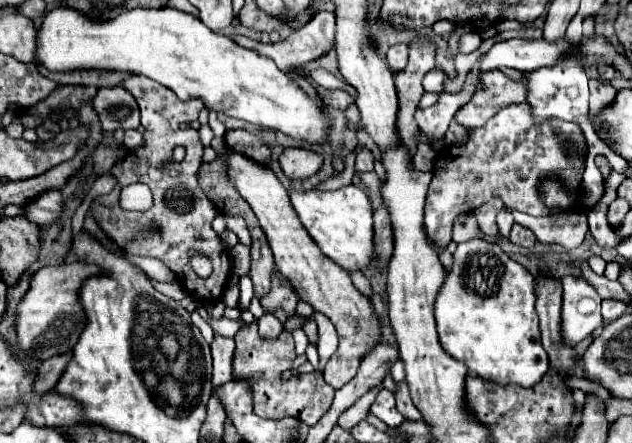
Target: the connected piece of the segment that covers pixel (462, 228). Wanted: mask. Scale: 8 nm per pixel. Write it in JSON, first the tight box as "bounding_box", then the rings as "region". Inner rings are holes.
{"bounding_box":[452,214,504,244],"region":[[[462,214],[460,218],[454,220],[454,236],[452,236],[452,240],[456,244],[460,244],[460,242],[466,242],[466,240],[472,240],[472,238],[480,238],[488,242],[497,243],[504,237],[500,233],[495,236],[487,236],[481,233],[478,230],[478,224],[476,224],[474,214]]]}

